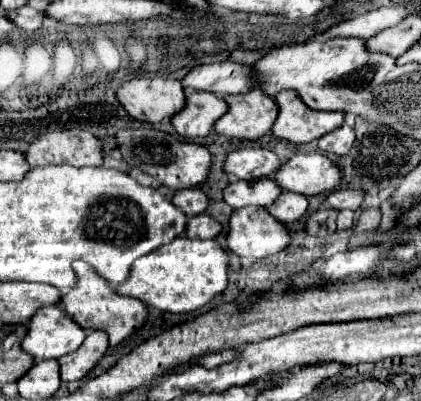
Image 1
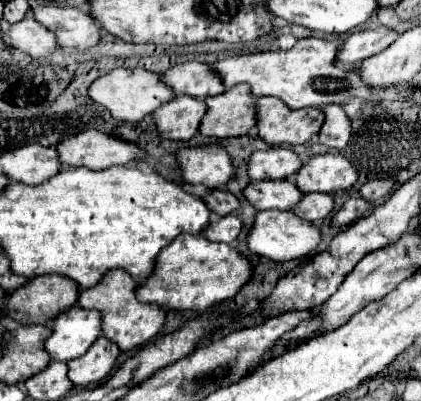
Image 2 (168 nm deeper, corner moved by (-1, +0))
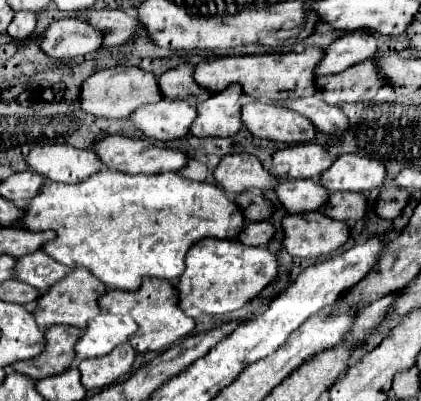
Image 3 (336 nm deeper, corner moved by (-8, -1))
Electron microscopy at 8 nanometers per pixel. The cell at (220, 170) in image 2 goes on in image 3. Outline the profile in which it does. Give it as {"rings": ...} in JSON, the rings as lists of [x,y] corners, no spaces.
{"rings":[[[248,153],[240,155],[224,155],[214,169],[214,179],[218,187],[224,191],[238,195],[246,191],[248,187],[258,187],[258,189],[272,189],[276,187],[276,179],[264,171],[262,163]]]}

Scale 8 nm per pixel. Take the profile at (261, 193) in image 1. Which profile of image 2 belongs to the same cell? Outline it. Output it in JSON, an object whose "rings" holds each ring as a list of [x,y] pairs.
{"rings":[[[295,180],[281,182],[251,182],[245,188],[247,200],[255,206],[255,210],[291,210],[301,198],[303,192],[297,188]]]}

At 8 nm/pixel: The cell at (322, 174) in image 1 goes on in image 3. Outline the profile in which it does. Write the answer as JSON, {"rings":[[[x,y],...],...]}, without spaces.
{"rings":[[[340,155],[332,163],[332,167],[320,175],[318,183],[328,191],[368,193],[376,187],[382,187],[384,175],[384,165],[374,159],[358,155]]]}

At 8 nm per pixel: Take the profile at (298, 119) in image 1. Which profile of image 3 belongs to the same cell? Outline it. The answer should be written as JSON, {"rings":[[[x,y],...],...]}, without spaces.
{"rings":[[[246,103],[242,107],[242,123],[254,137],[288,145],[308,143],[316,135],[316,127],[310,119],[276,103]]]}

